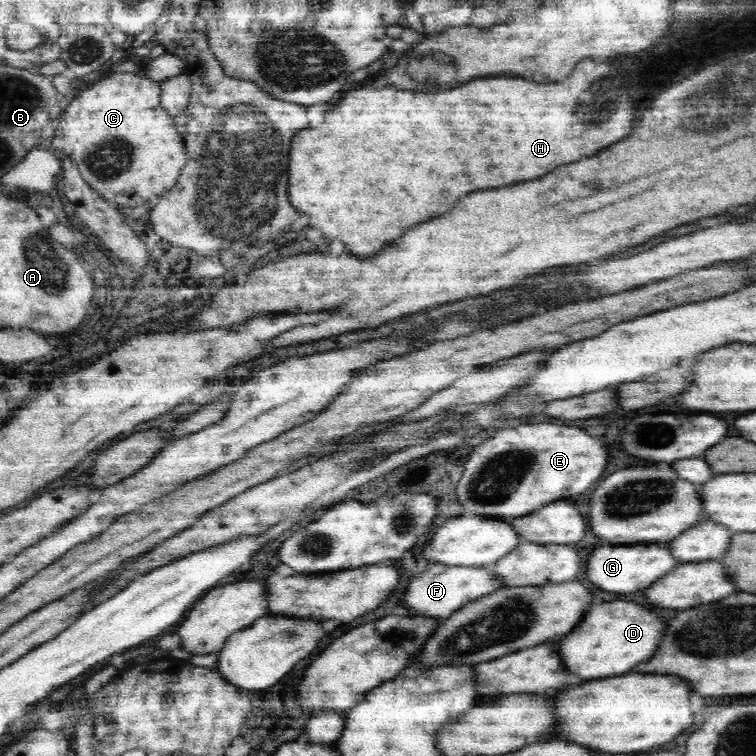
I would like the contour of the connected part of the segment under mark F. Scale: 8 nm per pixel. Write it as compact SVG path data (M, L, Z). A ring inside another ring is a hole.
M432 562L422 576L410 581L402 603L399 603L400 613L416 613L446 619L462 606L496 592L500 587L500 577L496 577L489 567L448 566Z

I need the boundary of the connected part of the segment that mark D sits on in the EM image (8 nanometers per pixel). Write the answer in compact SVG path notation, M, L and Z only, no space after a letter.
M604 602L590 608L584 622L578 624L576 630L572 630L558 644L558 652L564 660L564 668L568 669L570 674L580 676L584 681L616 676L632 670L640 662L650 660L662 642L664 628L666 624L656 612L636 602Z

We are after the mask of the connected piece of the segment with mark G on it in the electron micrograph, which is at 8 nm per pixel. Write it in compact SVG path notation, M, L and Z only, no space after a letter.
M642 544L634 546L602 546L588 558L586 578L608 592L638 592L666 576L678 566L678 559L672 556L667 544Z

